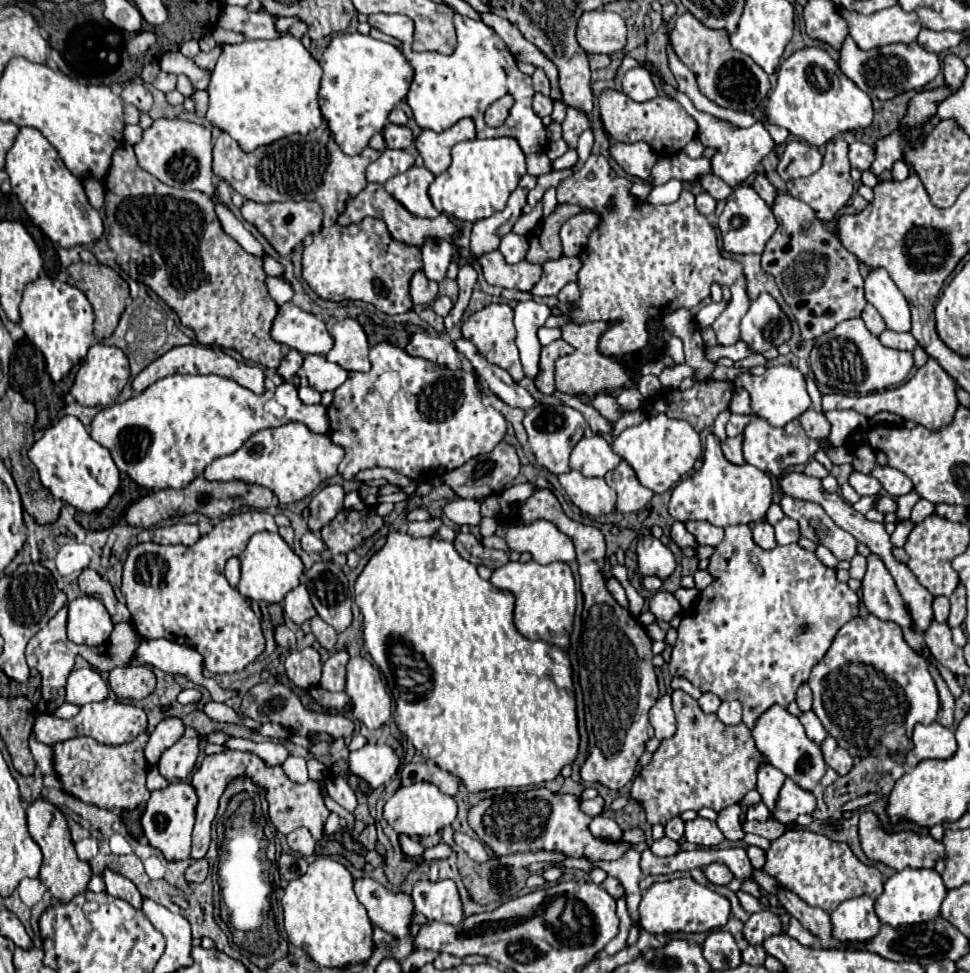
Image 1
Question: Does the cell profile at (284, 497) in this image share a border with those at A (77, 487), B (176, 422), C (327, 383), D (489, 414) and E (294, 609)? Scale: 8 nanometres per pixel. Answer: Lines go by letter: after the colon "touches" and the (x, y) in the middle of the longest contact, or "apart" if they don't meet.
A: apart
B: touches (258, 432)
C: apart
D: touches (341, 446)
E: apart

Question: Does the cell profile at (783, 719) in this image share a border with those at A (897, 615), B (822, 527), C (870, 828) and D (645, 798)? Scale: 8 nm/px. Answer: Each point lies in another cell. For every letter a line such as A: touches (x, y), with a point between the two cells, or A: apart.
A: apart
B: apart
C: apart
D: touches (757, 747)

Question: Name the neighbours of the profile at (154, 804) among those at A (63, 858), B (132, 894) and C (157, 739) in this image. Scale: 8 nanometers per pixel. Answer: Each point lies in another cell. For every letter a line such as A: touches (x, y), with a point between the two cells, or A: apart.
A: apart
B: apart
C: apart

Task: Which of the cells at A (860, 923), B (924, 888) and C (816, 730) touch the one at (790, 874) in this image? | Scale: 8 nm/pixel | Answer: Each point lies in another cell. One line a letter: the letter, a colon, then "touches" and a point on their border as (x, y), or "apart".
A: touches (852, 898)
B: touches (882, 890)
C: apart

